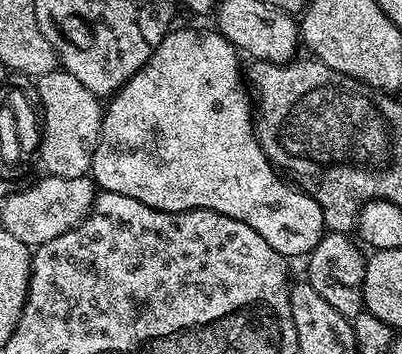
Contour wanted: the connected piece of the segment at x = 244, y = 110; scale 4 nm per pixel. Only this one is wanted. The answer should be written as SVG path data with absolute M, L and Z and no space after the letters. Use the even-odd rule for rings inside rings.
M176 27L167 33L161 46L157 46L157 50L149 58L149 62L145 62L145 66L141 66L141 70L137 70L137 74L133 74L133 78L129 78L129 82L121 85L118 92L106 101L101 122L101 134L97 142L97 150L93 154L89 173L91 179L104 192L116 192L117 194L125 194L125 198L137 198L137 202L145 202L145 206L156 208L162 212L213 210L217 214L237 218L237 222L245 222L245 226L253 226L253 230L257 230L257 234L261 234L261 238L265 238L265 242L269 242L269 246L273 246L273 250L277 250L284 258L306 257L325 234L323 211L309 193L284 179L275 165L269 162L265 150L261 150L259 140L255 137L253 100L249 95L244 73L243 76L239 73L240 53L217 30L202 32L199 28L178 28Z

